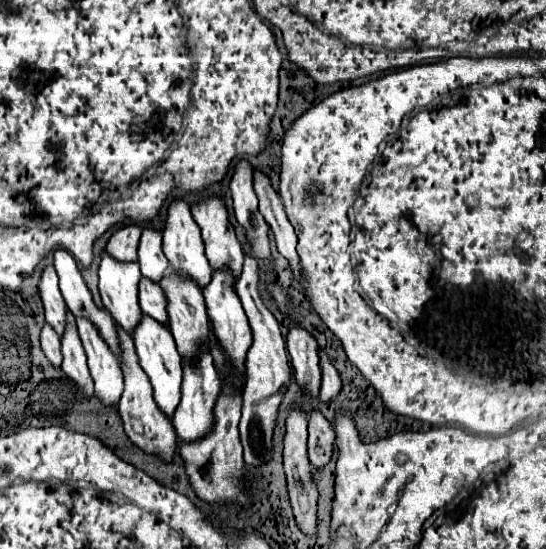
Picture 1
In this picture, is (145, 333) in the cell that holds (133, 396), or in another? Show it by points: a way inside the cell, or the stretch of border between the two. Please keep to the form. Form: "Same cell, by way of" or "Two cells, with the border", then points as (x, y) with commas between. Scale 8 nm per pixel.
Two cells, with the border (132, 335), (140, 368), (148, 375), (152, 385), (154, 402), (163, 412), (163, 415), (171, 419)

